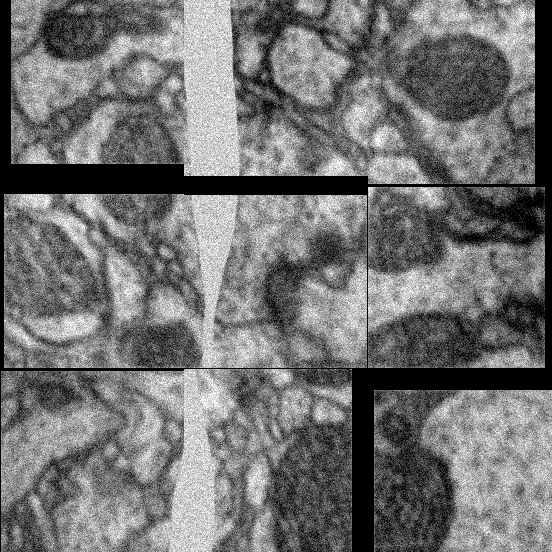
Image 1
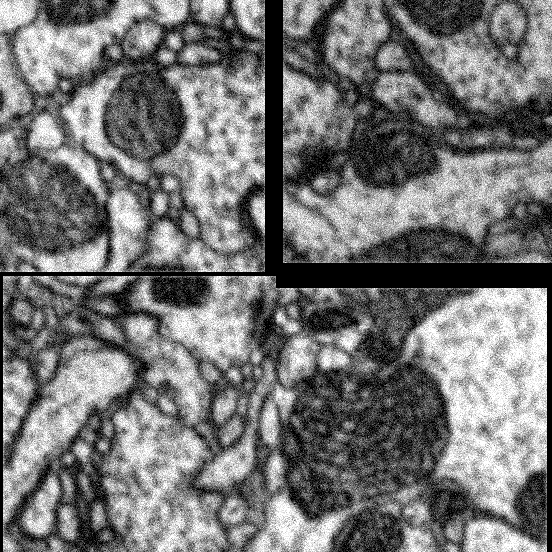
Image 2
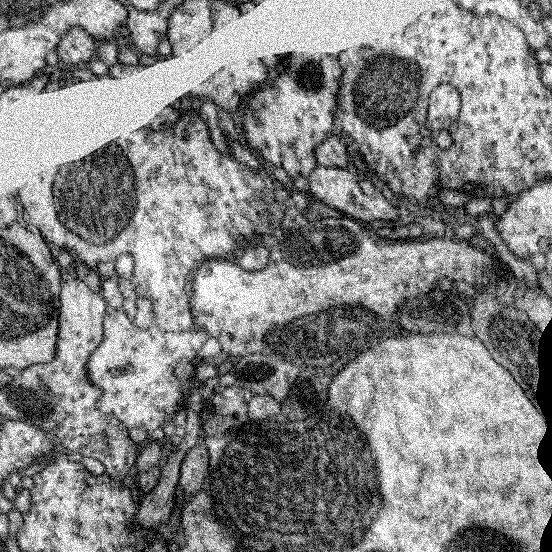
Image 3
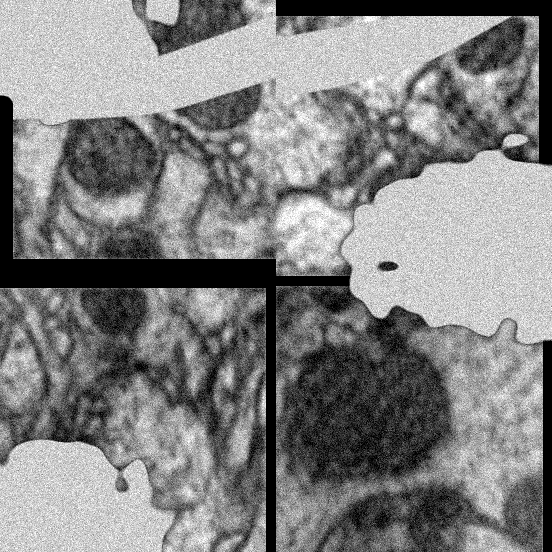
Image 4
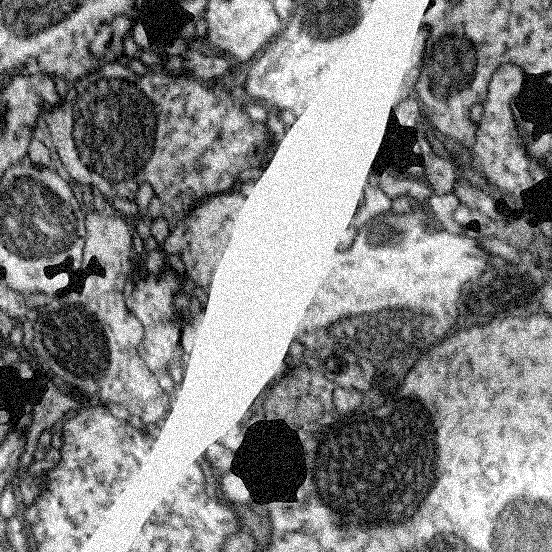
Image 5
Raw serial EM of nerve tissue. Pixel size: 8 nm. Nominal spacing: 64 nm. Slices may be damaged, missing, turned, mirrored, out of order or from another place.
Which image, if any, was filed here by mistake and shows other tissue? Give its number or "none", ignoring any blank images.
none

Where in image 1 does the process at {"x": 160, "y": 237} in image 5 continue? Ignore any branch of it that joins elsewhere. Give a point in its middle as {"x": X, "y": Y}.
{"x": 184, "y": 288}

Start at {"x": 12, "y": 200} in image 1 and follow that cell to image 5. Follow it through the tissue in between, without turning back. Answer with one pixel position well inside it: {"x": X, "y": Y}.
{"x": 39, "y": 155}

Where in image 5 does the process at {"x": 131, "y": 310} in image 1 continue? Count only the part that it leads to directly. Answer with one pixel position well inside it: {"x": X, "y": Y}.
{"x": 108, "y": 359}

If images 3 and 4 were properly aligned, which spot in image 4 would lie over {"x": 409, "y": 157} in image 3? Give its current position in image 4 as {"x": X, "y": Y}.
{"x": 503, "y": 104}

